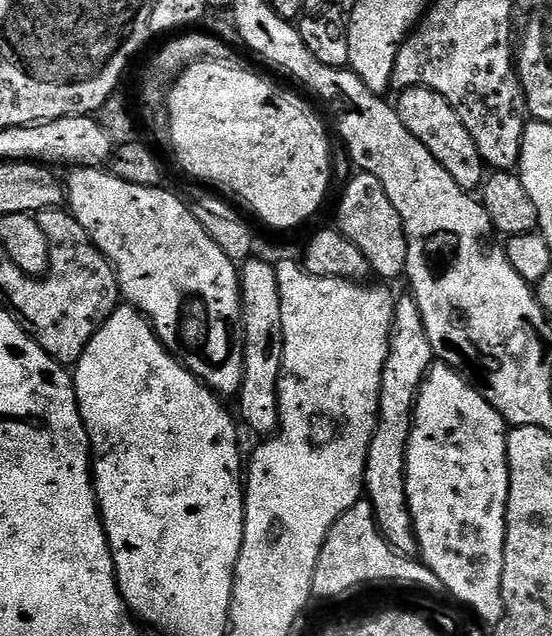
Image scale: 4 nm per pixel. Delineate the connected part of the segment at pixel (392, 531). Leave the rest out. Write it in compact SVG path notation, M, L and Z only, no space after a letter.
M410 294L399 295L394 305L394 329L390 331L390 349L380 382L378 425L374 427L374 437L366 459L364 496L372 506L382 537L403 554L418 552L418 539L414 536L414 523L406 493L406 451L410 427L414 424L414 404L418 400L418 391L435 360L417 301Z

